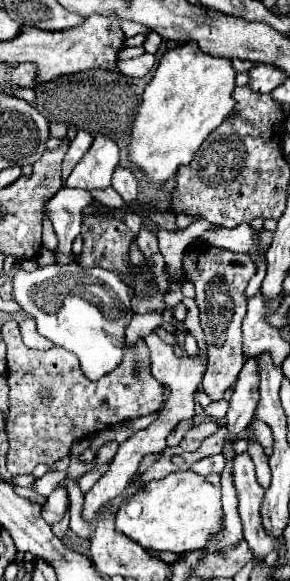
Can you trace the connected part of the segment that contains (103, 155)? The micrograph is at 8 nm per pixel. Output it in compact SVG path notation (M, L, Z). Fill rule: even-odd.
M95 138L93 146L81 158L67 178L69 188L105 190L111 184L113 168L119 164L119 148L109 138Z

